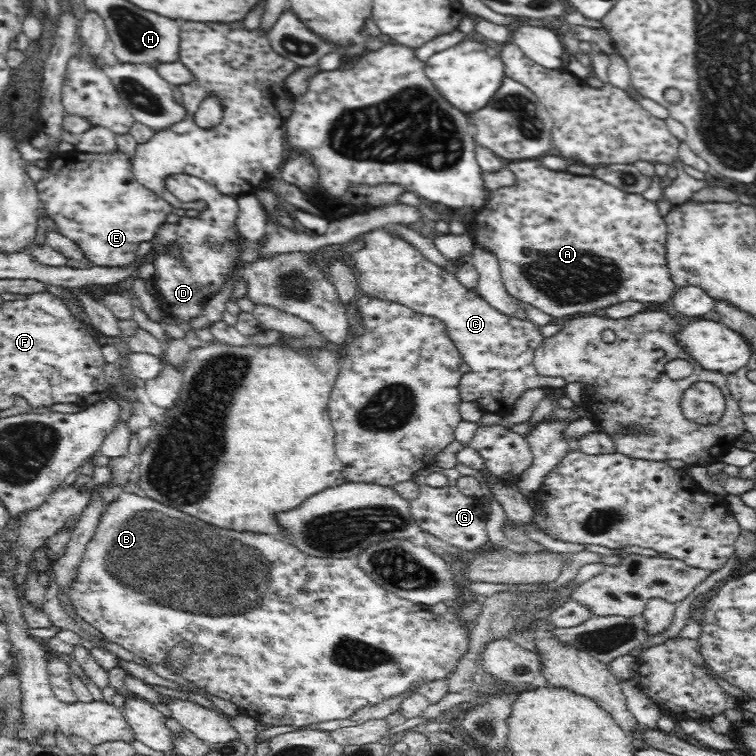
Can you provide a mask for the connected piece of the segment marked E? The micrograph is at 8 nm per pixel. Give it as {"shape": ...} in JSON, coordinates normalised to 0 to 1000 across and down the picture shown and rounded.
{"shape":[[[85,204],[77,214],[66,217],[66,230],[50,243],[49,255],[58,267],[61,283],[74,291],[77,307],[103,323],[114,343],[126,352],[136,354],[169,356],[177,348],[183,323],[188,317],[204,316],[210,302],[220,296],[220,283],[230,282],[231,275],[206,254],[188,247],[177,235],[173,210],[164,204],[130,206],[130,204]]]}

